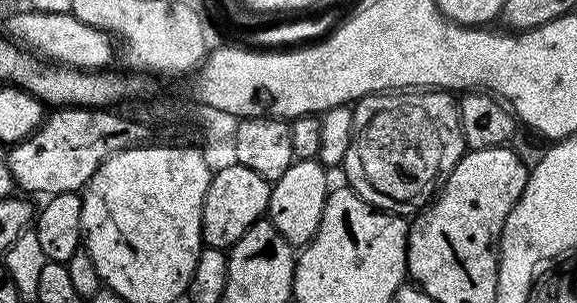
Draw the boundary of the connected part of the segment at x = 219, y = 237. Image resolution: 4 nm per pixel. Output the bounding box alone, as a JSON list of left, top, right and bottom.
[202,163,271,250]

